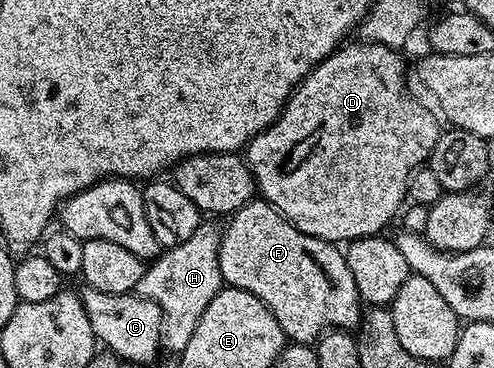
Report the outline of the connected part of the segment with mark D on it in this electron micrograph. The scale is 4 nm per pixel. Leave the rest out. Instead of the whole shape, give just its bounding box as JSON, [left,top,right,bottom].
[245,42,441,242]

